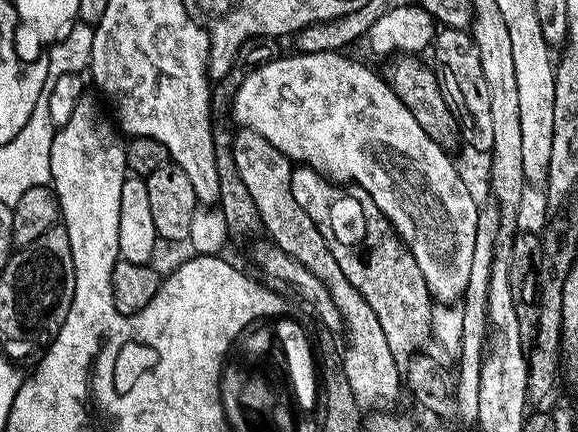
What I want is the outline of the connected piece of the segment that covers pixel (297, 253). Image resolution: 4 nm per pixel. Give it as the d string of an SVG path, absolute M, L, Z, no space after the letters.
M239 128L235 132L233 153L238 173L254 199L261 226L265 232L268 231L269 240L325 284L348 332L351 330L346 337L349 347L343 348L342 357L344 372L348 375L348 382L352 385L352 393L358 406L363 409L371 407L369 410L374 413L387 412L393 408L390 406L397 401L402 389L404 390L404 375L400 367L398 371L398 363L395 360L398 359L397 354L388 345L388 339L380 326L379 318L372 310L372 305L364 300L356 287L348 281L348 277L341 272L340 265L332 256L332 251L328 249L327 242L316 228L316 223L293 196L291 173L294 167L291 160L287 159L284 153L280 153L276 145L272 145L250 128Z

